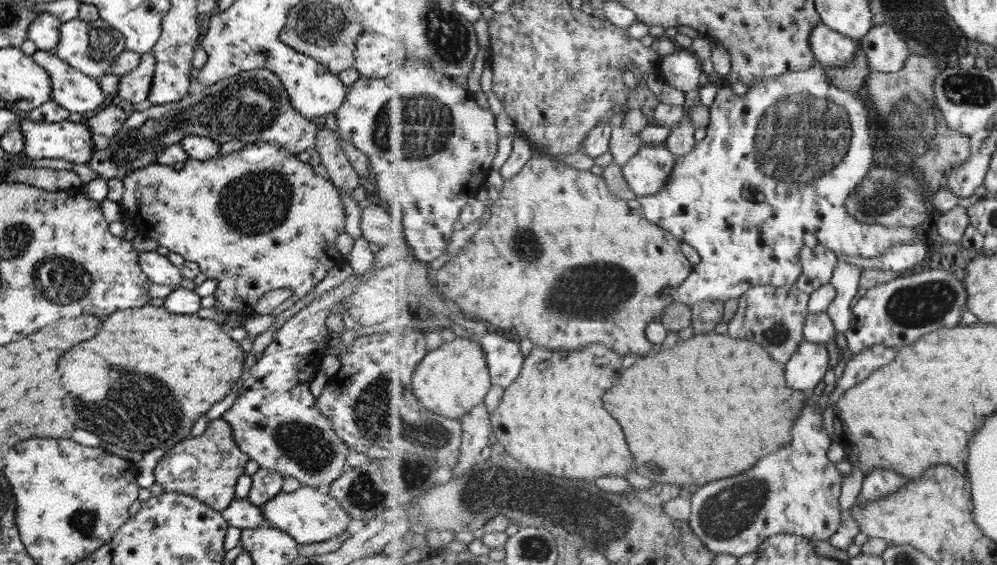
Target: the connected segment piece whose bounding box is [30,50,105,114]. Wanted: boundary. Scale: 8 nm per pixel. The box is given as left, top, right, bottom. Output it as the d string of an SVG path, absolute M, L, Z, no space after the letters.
M36 50L30 54L31 60L35 61L49 75L51 83L50 99L69 113L83 113L93 111L100 106L105 96L100 91L96 79L71 68L68 64L61 62L52 52Z

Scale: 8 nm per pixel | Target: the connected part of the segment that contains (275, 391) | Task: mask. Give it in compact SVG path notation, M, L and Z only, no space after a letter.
M368 273L349 275L341 284L323 292L319 298L311 300L305 308L301 308L297 314L285 320L273 333L271 343L249 368L249 376L238 389L232 405L220 416L229 425L231 439L237 445L237 449L247 454L248 458L256 462L259 467L274 470L282 478L285 476L296 478L301 485L315 487L317 484L333 482L353 461L349 456L349 449L333 433L326 418L314 407L314 398L309 393L308 385L318 371L322 356L328 352L327 342L330 340L330 334L324 324L325 320L339 301L347 299L352 292L355 292L357 286L368 277Z

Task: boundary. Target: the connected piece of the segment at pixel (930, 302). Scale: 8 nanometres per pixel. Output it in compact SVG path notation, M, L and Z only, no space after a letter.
M928 268L907 277L899 276L891 282L870 288L852 308L852 328L849 328L845 334L849 353L859 354L869 346L879 345L899 349L915 344L919 338L923 338L925 334L931 334L935 330L957 328L961 322L961 312L967 311L967 300L969 300L969 296L963 279L955 278L949 270L944 269Z

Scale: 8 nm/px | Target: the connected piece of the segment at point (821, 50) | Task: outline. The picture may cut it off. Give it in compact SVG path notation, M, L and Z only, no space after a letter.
M823 22L812 30L810 45L817 62L826 69L846 67L854 61L858 49L857 40L833 30Z

